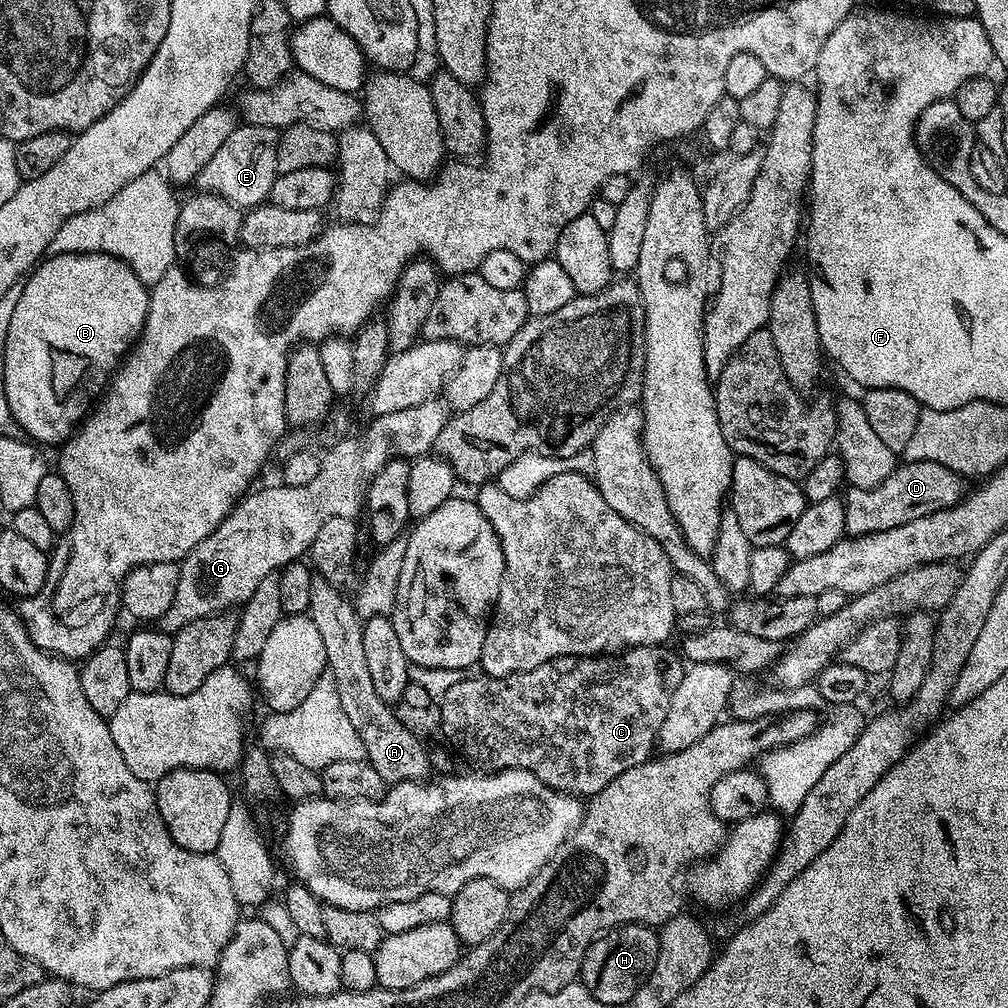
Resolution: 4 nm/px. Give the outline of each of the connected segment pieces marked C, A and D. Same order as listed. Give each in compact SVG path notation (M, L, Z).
M642 646L629 648L619 654L601 654L599 656L559 656L550 662L542 662L542 666L534 666L525 672L512 672L508 676L489 676L487 674L469 675L466 682L458 682L458 686L450 686L446 694L438 702L440 708L440 728L444 736L472 764L489 764L489 769L525 768L546 786L555 792L566 792L577 798L590 798L602 790L602 786L610 786L618 774L626 774L634 766L644 764L653 755L657 747L656 735L666 719L666 710L670 710L670 698L674 698L674 690L678 690L678 682L682 682L685 661L676 656L668 646Z
M319 574L313 575L310 582L310 606L306 613L322 637L322 647L326 649L328 659L326 672L331 676L338 690L338 702L342 702L342 710L346 713L346 718L350 718L350 726L354 726L358 738L362 738L364 755L368 764L374 766L374 770L378 770L378 778L382 778L385 785L404 784L408 780L423 781L424 775L430 772L429 753L424 753L419 738L406 725L400 724L399 718L392 713L395 712L393 707L382 702L382 698L378 698L378 693L374 691L374 681L370 678L370 669L368 669L366 653L362 646L364 620L357 614L355 603L349 597L347 600L340 591L337 585L331 584L326 578Z
M908 460L897 463L886 482L873 488L849 487L848 493L843 493L845 533L848 536L874 534L902 526L906 522L914 522L914 518L928 516L943 508L952 508L964 499L964 484L965 477L936 462Z

